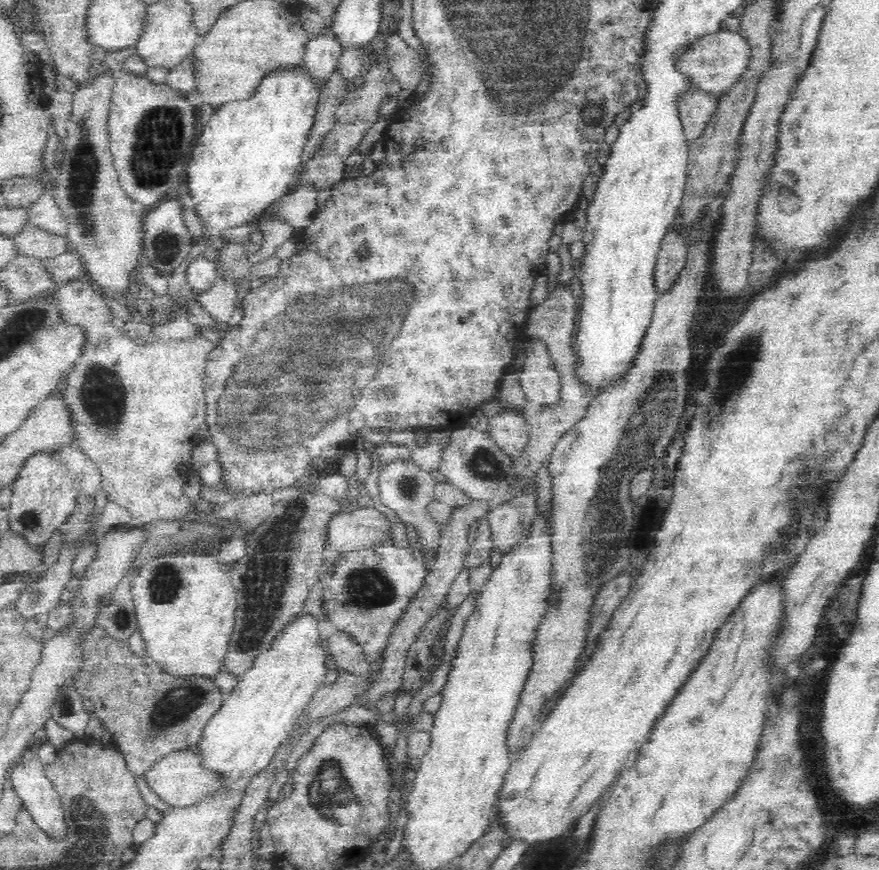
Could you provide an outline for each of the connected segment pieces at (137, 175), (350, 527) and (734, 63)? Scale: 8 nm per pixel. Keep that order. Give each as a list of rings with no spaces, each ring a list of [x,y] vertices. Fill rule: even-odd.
[[[121,72],[114,83],[114,87],[111,95],[110,106],[108,106],[108,122],[106,122],[106,133],[108,133],[108,151],[112,155],[112,163],[116,169],[121,187],[126,191],[126,194],[134,202],[140,202],[147,209],[150,209],[153,205],[162,202],[166,197],[172,196],[172,192],[175,192],[180,184],[184,181],[185,170],[187,169],[187,162],[191,156],[191,149],[193,148],[192,142],[194,142],[194,121],[197,118],[196,107],[188,103],[179,92],[169,88],[166,83],[153,83],[145,75],[139,77],[134,73]]]
[[[372,505],[332,514],[324,544],[324,570],[330,569],[342,552],[376,546],[390,530],[388,517]]]
[[[718,30],[714,34],[694,38],[694,42],[682,48],[676,48],[672,59],[676,71],[686,75],[692,87],[720,97],[728,88],[736,85],[740,74],[744,74],[748,68],[748,43],[738,32]]]

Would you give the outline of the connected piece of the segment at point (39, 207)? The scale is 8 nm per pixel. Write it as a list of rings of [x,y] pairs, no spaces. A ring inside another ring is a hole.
[[[50,191],[42,194],[32,206],[26,208],[26,224],[55,234],[55,236],[66,237],[66,232],[68,232],[68,223]]]

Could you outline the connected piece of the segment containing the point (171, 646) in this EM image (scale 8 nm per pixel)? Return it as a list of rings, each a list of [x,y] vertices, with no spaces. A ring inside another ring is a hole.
[[[171,553],[152,558],[132,574],[137,625],[145,640],[145,649],[163,669],[180,676],[217,676],[222,658],[235,626],[236,592],[228,570],[215,554]]]

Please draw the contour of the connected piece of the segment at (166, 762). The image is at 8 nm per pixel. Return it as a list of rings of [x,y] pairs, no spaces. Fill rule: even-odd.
[[[187,748],[171,752],[156,764],[152,764],[150,770],[144,774],[143,782],[146,782],[146,786],[155,794],[155,798],[164,801],[170,807],[192,806],[204,800],[210,792],[220,788],[218,775],[204,769],[204,765],[200,763],[200,755]]]

